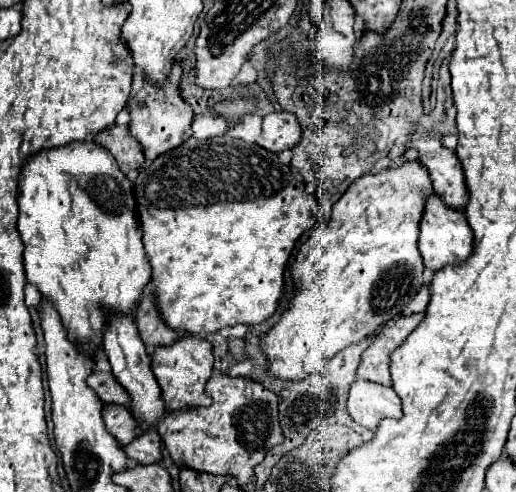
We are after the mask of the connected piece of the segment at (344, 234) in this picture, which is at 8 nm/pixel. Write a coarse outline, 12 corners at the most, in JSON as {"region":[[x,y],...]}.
{"region":[[417,159],[365,173],[301,245],[263,337],[299,381],[401,315],[435,195]]}

